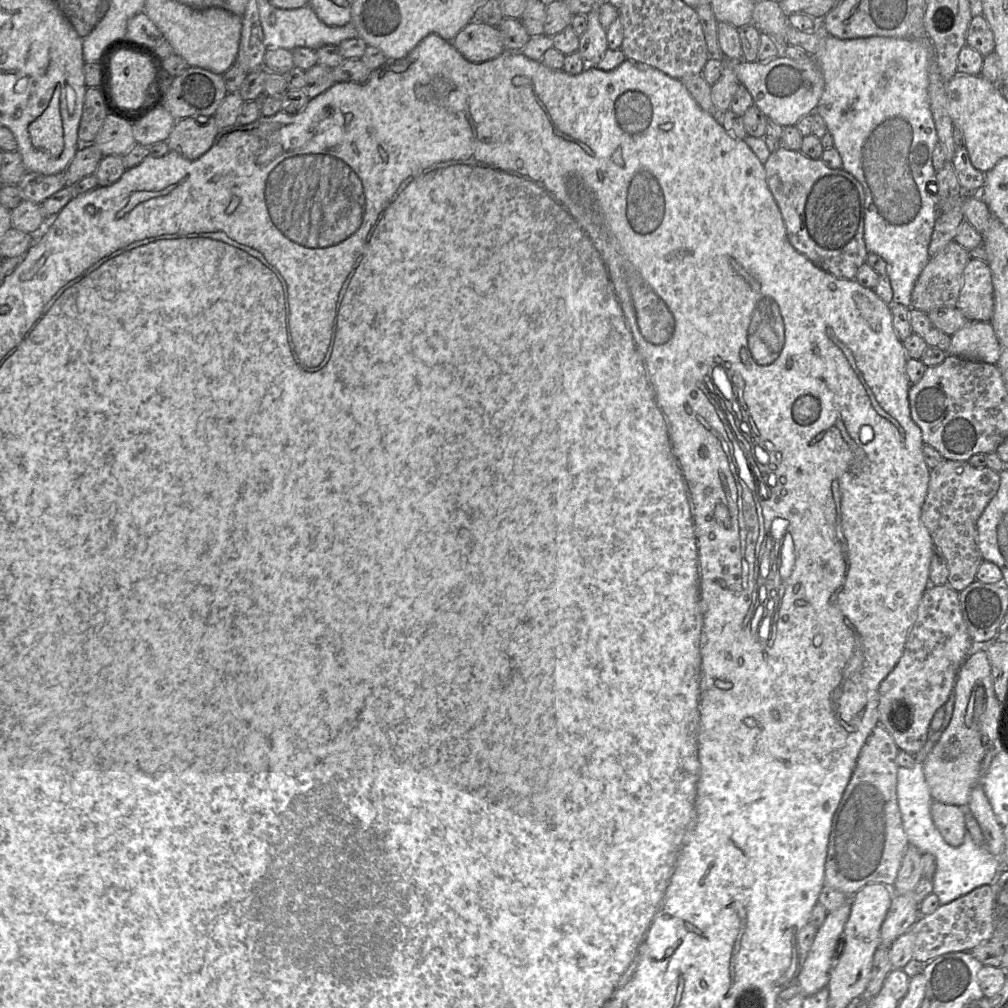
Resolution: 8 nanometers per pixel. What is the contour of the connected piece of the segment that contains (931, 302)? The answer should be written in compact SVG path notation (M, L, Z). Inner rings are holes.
M956 240L945 246L936 256L929 258L914 285L911 308L929 313L937 309L956 307L962 286L963 271L969 259L969 251L960 246Z

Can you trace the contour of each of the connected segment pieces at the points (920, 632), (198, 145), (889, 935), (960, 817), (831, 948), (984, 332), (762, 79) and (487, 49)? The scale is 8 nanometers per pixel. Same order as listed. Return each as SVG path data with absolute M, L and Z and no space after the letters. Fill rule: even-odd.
M948 583L930 585L918 606L903 654L879 688L878 725L889 732L899 750L915 755L925 745L931 720L949 699L959 669L972 650L959 592Z
M213 116L177 120L167 139L171 151L187 159L198 159L213 145L219 128Z
M894 894L881 926L881 945L890 946L919 918L919 905L912 894Z
M933 800L930 811L933 823L944 841L950 846L959 846L966 832L965 808Z
M851 900L827 914L818 928L810 951L802 962L797 982L804 995L817 993L828 985L834 967L836 947L842 941L845 924L849 918Z
M972 321L951 336L948 355L997 364L1000 344L990 322Z
M782 55L766 62L741 60L734 63L734 71L740 84L751 94L754 105L782 127L795 126L800 118L814 113L824 91L824 78L813 56L802 60Z
M475 20L458 32L452 44L465 59L473 63L492 60L507 52L498 27Z

